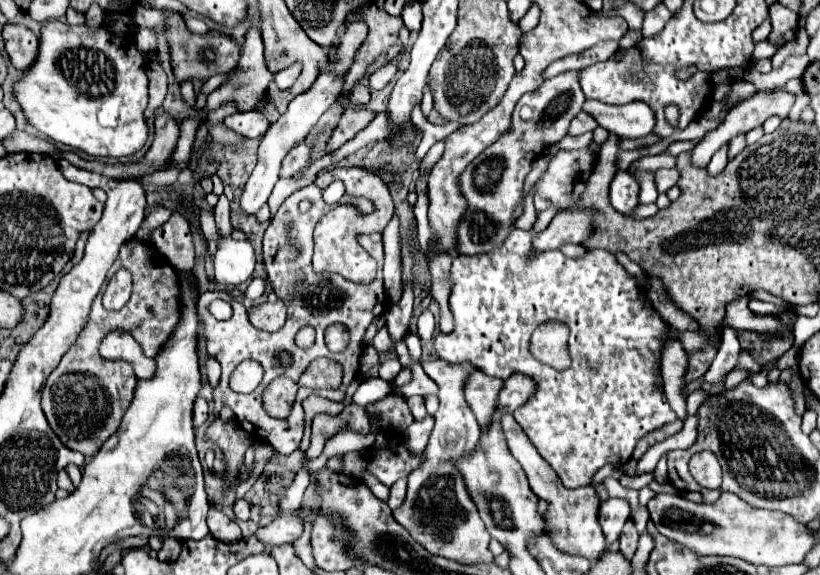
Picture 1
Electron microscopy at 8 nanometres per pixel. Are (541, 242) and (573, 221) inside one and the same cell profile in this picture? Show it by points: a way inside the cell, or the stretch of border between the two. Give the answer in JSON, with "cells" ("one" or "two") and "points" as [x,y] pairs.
{"cells":"one","points":[[556,227]]}

